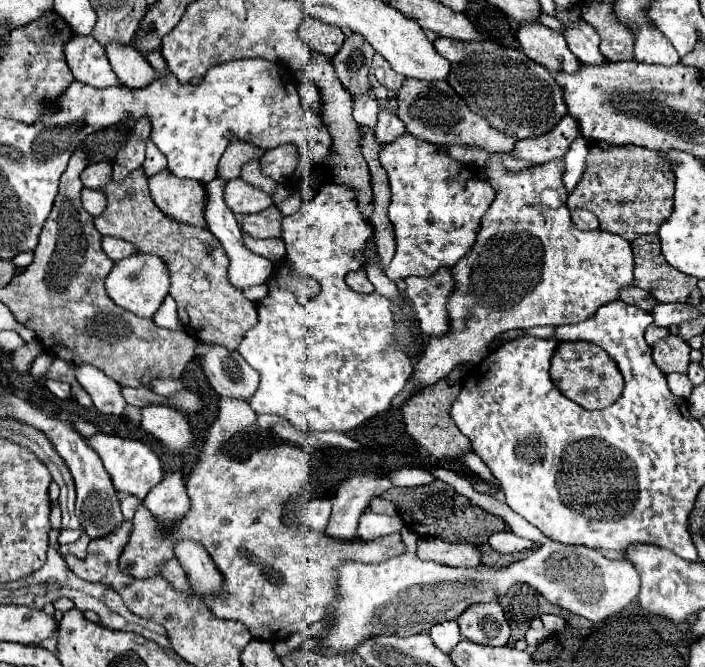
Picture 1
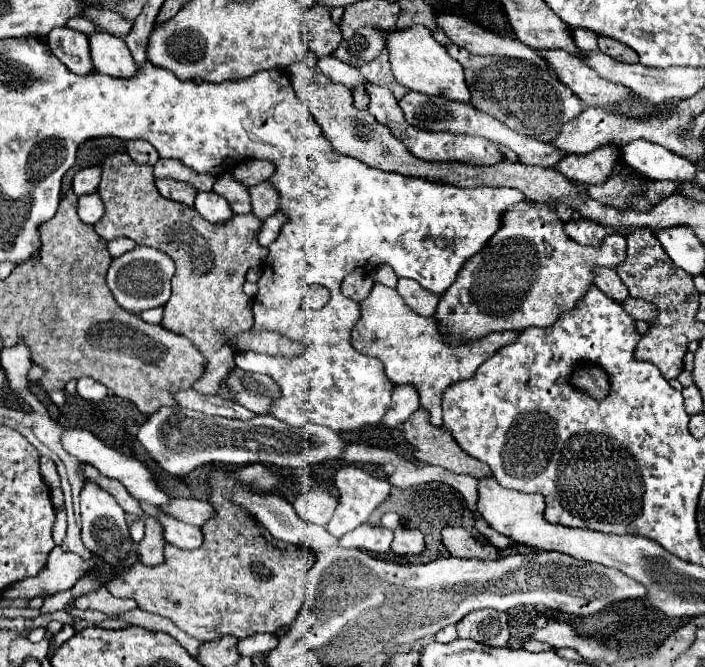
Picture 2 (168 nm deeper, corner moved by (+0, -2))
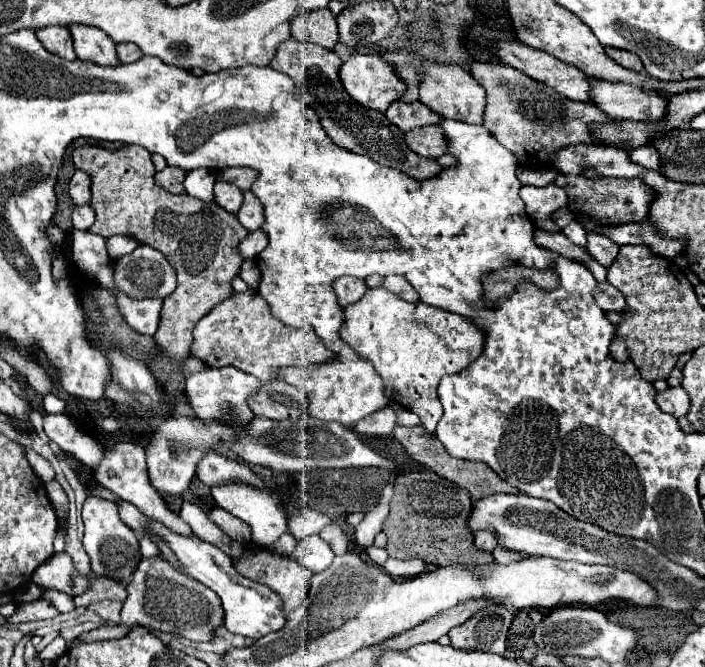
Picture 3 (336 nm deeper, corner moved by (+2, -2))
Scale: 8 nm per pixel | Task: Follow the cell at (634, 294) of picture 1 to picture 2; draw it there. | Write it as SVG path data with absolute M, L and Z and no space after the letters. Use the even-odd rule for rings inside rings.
M601 268L601 270L597 272L595 286L597 286L601 292L605 292L609 298L617 300L617 302L625 302L625 298L629 298L629 292L625 290L625 284L621 282L621 278L617 276L615 270Z

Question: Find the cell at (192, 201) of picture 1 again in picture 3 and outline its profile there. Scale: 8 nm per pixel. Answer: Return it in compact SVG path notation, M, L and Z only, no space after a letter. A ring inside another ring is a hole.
M167 166L167 168L163 168L161 172L155 174L155 180L157 180L157 184L159 184L163 190L167 190L167 192L171 192L171 194L183 194L183 192L185 192L185 188L183 188L185 172L183 172L181 168L177 168L177 166Z

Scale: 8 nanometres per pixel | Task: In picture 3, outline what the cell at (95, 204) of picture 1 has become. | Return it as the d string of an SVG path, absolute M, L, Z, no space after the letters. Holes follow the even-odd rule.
M77 206L73 210L73 228L75 230L89 230L91 224L95 222L95 214L93 214L93 208L91 206Z

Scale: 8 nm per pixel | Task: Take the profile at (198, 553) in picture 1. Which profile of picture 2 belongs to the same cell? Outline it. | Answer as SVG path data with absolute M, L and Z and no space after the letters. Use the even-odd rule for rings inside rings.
M141 502L141 508L145 510L147 516L157 516L163 524L163 530L165 530L165 540L181 550L195 550L201 546L203 542L203 534L197 526L191 526L191 524L183 524L175 518L169 518L165 514L159 512L157 506L151 506L151 504L145 504Z

